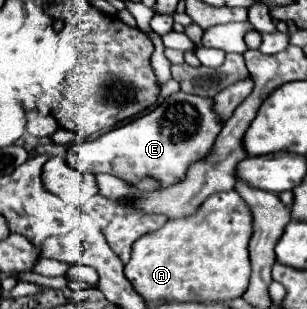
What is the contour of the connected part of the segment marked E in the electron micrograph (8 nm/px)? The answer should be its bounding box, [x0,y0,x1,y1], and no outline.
[66,90,222,186]

